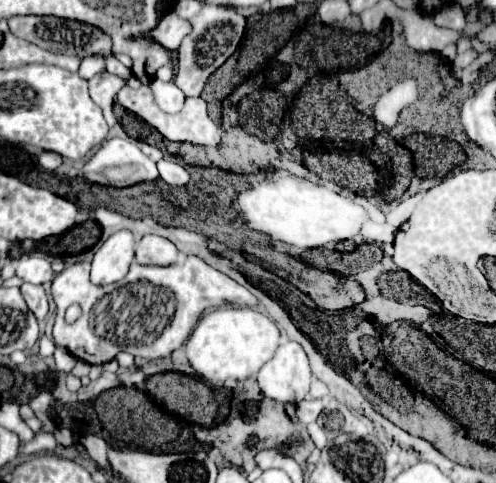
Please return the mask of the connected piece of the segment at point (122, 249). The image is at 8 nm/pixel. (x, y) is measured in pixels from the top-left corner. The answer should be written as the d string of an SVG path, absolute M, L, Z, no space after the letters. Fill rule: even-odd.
M129 230L115 232L93 256L91 282L93 284L113 284L125 278L129 264L133 260L135 240Z

